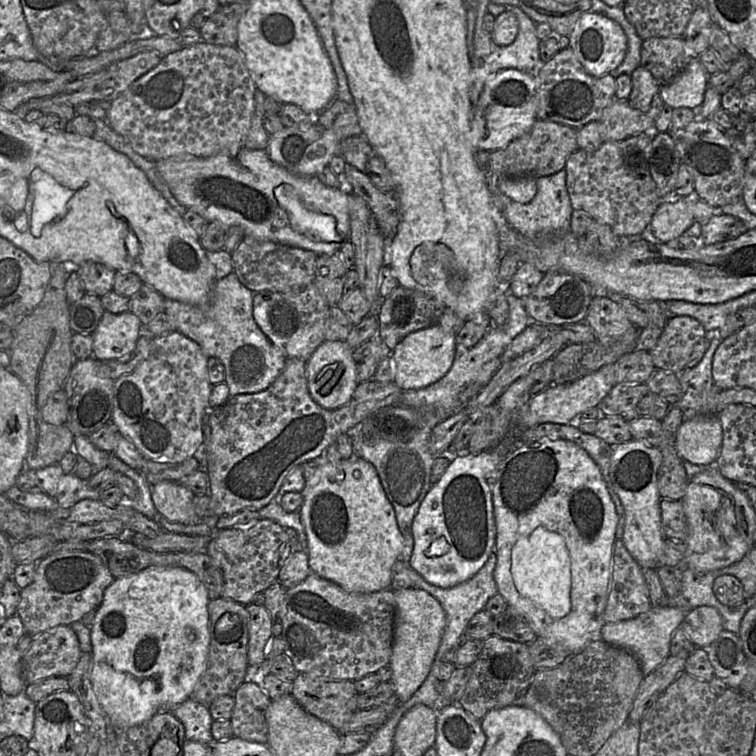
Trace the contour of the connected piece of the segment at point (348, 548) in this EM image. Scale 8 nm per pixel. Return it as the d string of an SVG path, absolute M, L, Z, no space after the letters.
M354 455L349 459L334 462L321 459L315 474L306 482L306 487L301 493L303 503L299 512L307 536L311 572L336 583L347 592L371 593L390 588L392 567L403 550L404 539L394 508L375 467Z

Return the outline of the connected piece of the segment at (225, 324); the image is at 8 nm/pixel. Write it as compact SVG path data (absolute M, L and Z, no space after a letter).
M232 272L226 277L215 281L206 303L192 305L176 300L164 299L163 312L174 325L174 331L179 331L196 342L207 358L216 357L224 365L225 381L230 397L258 393L267 389L280 375L285 367L286 357L273 345L261 331L253 317L254 293L244 287Z

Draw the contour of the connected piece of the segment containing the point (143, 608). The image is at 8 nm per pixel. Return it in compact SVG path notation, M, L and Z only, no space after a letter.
M151 566L135 574L115 578L105 589L102 602L95 610L94 624L91 629L92 668L90 677L98 701L114 726L127 728L141 724L161 711L172 710L191 696L207 664L210 645L209 601L208 591L204 584L193 572L181 567Z

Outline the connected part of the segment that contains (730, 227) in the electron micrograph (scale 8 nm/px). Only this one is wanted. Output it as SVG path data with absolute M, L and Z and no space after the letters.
M727 214L713 216L701 225L700 238L705 245L737 238L749 230L744 221Z

